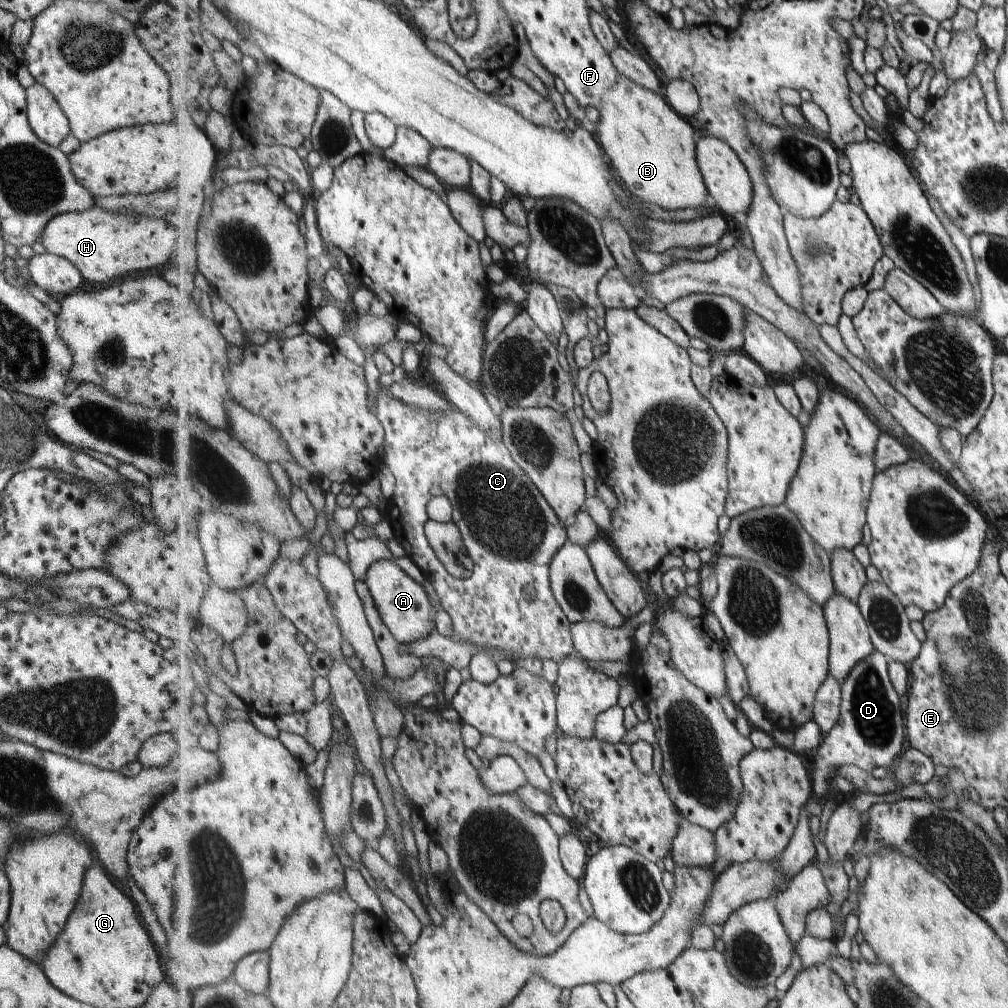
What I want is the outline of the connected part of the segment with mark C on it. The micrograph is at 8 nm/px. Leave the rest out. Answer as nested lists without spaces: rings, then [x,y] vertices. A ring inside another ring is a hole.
[[[378,387],[375,405],[368,402],[368,408],[384,426],[384,460],[396,478],[395,496],[390,501],[386,517],[390,519],[394,536],[404,547],[405,554],[418,566],[426,580],[432,582],[442,608],[451,615],[454,626],[452,639],[486,648],[501,648],[512,653],[512,660],[538,658],[561,664],[565,660],[563,658],[575,651],[575,646],[572,622],[552,591],[551,564],[553,557],[569,541],[567,526],[517,464],[503,438],[501,441],[491,439],[480,426],[457,409],[444,415],[433,415],[393,397],[388,388]],[[437,495],[448,496],[452,502],[452,521],[459,527],[463,542],[474,560],[474,571],[468,579],[454,577],[428,541],[425,532],[425,525],[430,521],[428,504]]]

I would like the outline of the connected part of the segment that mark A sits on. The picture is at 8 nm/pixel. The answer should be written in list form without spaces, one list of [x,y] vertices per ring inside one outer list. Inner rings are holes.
[[[390,559],[374,562],[364,581],[371,589],[381,618],[399,642],[414,643],[435,630],[436,612],[433,612],[425,588],[409,578],[397,562]]]

